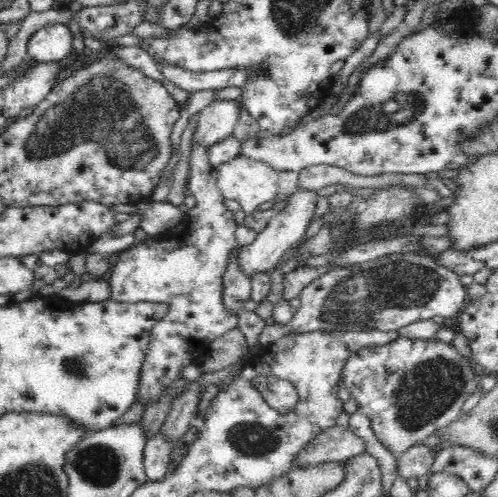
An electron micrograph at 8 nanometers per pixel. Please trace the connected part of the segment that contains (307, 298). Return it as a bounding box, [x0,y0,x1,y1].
[258,254,468,347]

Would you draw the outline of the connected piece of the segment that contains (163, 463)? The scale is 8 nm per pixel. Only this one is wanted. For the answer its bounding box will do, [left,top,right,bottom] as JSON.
[143,432,174,481]

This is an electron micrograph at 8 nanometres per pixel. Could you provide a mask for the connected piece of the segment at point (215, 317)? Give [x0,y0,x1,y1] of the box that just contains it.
[110,145,239,404]

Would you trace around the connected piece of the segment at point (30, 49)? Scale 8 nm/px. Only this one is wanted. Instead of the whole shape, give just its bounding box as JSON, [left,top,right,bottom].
[27,24,73,62]

